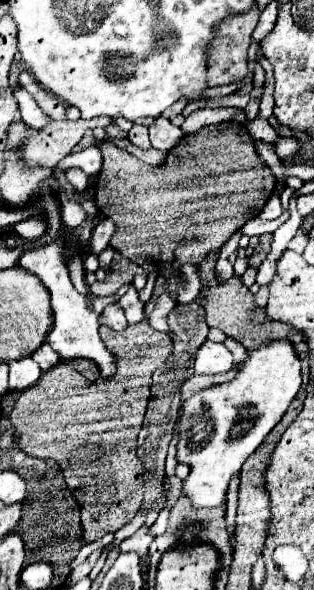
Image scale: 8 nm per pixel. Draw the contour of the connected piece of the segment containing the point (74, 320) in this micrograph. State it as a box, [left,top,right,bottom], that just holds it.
[19,242,117,378]

